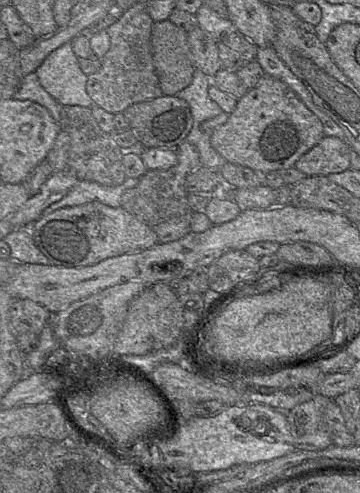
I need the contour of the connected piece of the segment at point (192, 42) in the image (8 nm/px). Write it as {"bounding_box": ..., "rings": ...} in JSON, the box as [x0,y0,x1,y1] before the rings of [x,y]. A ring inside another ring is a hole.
{"bounding_box":[187,26,222,78],"rings":[[[198,26],[188,32],[187,36],[195,68],[213,78],[222,68],[217,42]]]}

